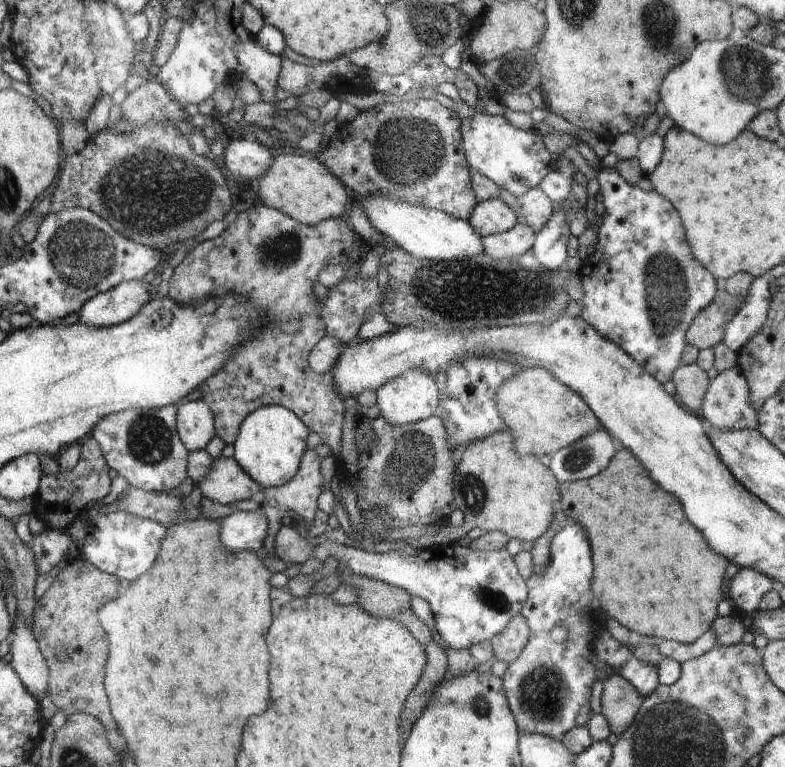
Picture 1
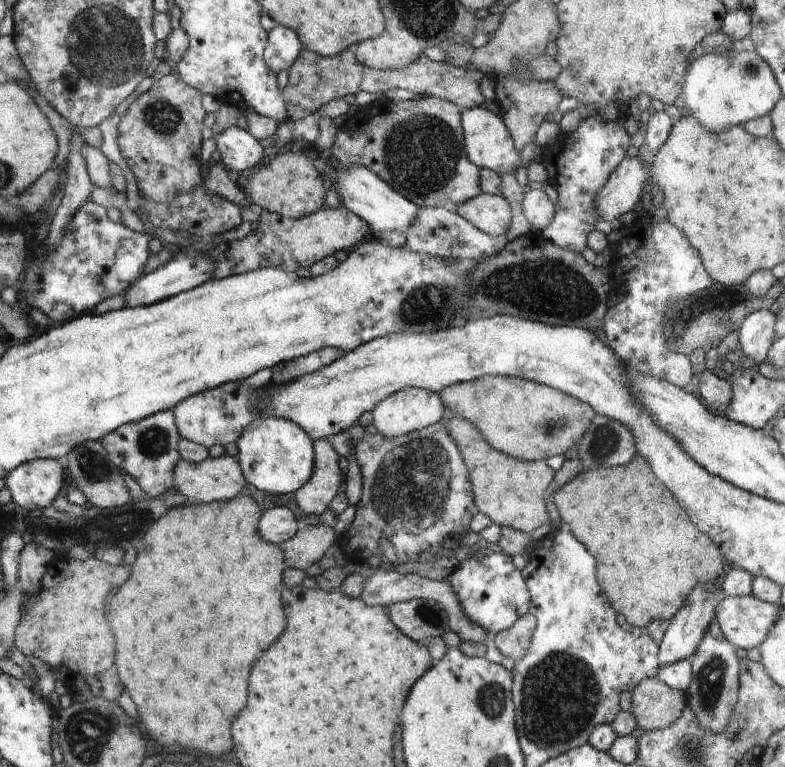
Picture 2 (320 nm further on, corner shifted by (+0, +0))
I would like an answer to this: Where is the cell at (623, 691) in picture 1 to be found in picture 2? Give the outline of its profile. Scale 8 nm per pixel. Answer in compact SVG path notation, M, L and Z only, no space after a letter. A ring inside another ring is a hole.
M657 677L642 679L631 693L632 706L628 710L635 716L638 728L645 731L662 730L673 725L688 708L686 693L669 687Z

